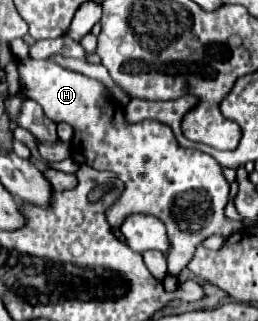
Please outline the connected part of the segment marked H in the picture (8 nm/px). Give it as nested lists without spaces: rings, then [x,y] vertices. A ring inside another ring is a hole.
[[[22,60],[18,72],[22,94],[36,100],[48,118],[68,122],[74,129],[72,160],[96,170],[108,170],[126,184],[122,196],[106,210],[110,226],[118,230],[122,220],[134,212],[146,212],[164,222],[170,244],[166,252],[168,274],[178,276],[204,238],[212,234],[228,236],[240,228],[238,222],[230,222],[224,216],[230,184],[212,156],[182,148],[172,130],[158,120],[146,118],[128,124],[124,108],[106,96],[106,86],[96,78],[62,68],[52,60]]]

